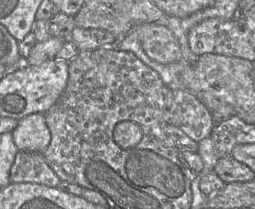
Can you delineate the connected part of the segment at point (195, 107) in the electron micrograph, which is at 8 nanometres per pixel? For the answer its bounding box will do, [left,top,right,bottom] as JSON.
[172,87,216,142]

